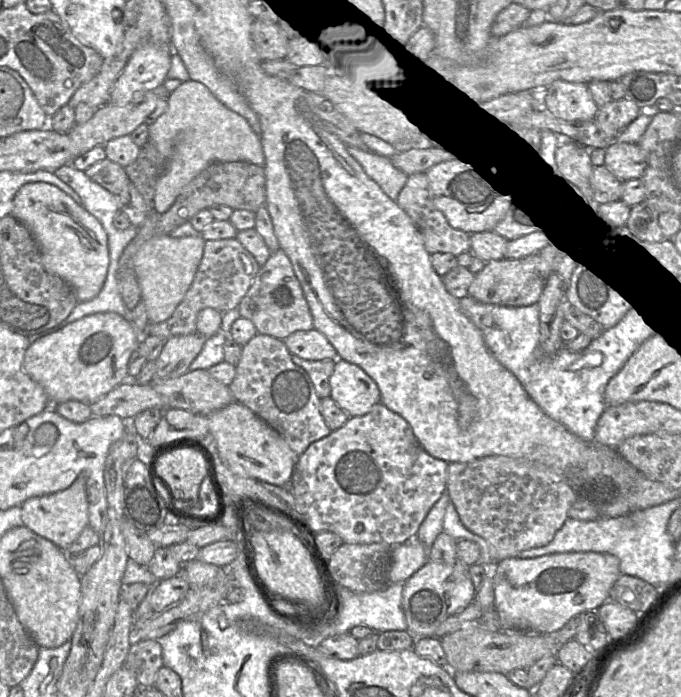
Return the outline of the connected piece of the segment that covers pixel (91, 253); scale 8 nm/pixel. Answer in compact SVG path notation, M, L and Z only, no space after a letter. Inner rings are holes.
M46 182L24 184L14 197L12 215L33 235L46 271L67 282L79 302L89 301L99 294L110 259L107 233L96 217L60 188Z

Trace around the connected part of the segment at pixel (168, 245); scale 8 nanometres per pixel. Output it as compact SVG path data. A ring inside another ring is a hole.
M169 234L153 237L138 249L133 263L150 323L166 321L182 302L200 265L205 242L202 235L173 238Z

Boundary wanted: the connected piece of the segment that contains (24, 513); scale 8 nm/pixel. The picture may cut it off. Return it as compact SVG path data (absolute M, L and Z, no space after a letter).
M82 471L72 485L65 490L25 500L20 505L23 526L65 551L81 531L89 525L87 474L84 476L85 473Z

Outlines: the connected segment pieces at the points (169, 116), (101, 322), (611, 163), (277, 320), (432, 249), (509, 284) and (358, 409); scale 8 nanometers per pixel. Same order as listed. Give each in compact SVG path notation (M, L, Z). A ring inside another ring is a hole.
M192 79L170 94L165 114L149 125L149 141L167 159L155 188L155 207L159 213L167 211L182 189L213 163L245 161L264 165L265 162L261 137L248 121L219 101L203 83Z
M114 312L95 313L37 339L24 354L22 369L40 384L50 406L76 400L92 404L128 380L128 362L139 341L133 324Z
M613 142L605 149L603 166L617 180L624 183L633 179L641 179L646 161L637 144Z
M282 249L271 252L266 263L260 266L250 288L237 307L240 317L253 322L257 333L285 339L296 331L313 328L313 317L304 297L292 264Z
M416 173L408 176L405 186L399 193L397 204L410 217L420 235L424 247L429 254L450 253L458 256L464 252L470 252L470 235L462 230L451 227L445 215L434 205L429 191L429 183L426 173Z
M540 253L521 259L504 258L489 261L479 273L474 275L468 296L487 304L513 307L529 306L538 303L549 275L550 267Z
M336 359L330 397L349 417L362 416L381 402L377 383L359 366Z

